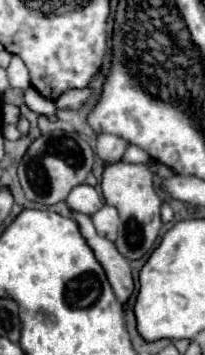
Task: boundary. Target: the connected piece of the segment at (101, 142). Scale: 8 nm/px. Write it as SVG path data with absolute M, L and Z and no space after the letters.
M101 134L97 136L97 156L103 160L103 164L115 164L123 158L123 152L127 148L127 142L113 136L113 134Z

